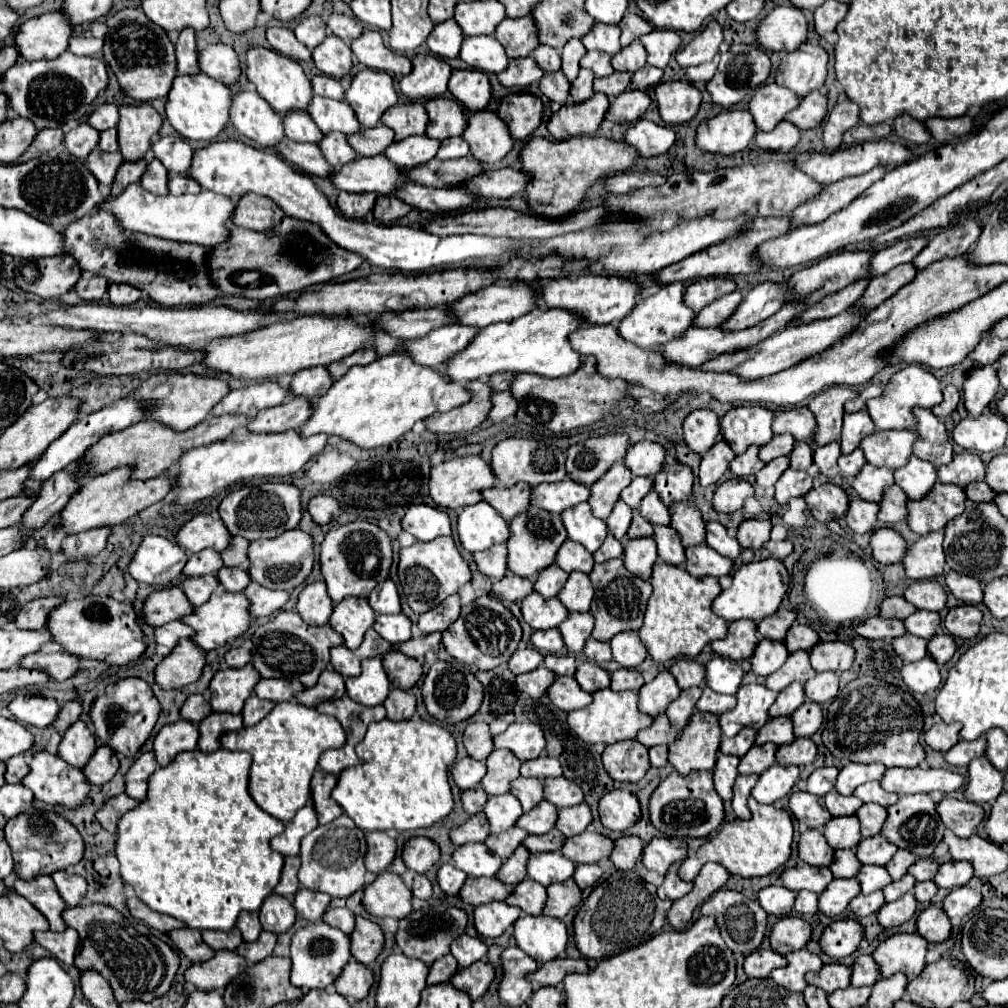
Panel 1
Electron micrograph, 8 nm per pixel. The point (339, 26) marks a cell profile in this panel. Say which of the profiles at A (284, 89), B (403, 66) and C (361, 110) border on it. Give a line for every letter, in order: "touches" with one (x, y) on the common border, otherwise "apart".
A: apart
B: touches (358, 36)
C: apart

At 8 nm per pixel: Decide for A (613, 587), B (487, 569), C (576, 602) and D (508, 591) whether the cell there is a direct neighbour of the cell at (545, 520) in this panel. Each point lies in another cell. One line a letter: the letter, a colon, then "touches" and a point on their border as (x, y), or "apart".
A: apart
B: touches (506, 556)
C: apart
D: touches (520, 576)

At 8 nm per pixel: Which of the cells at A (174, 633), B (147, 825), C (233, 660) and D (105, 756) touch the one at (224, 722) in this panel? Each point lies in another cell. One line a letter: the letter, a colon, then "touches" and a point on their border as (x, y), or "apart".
A: apart
B: touches (207, 752)
C: apart
D: apart

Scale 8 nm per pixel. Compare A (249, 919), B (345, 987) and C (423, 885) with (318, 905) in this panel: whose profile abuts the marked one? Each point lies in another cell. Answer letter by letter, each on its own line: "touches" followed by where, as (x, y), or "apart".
A: apart
B: apart
C: apart

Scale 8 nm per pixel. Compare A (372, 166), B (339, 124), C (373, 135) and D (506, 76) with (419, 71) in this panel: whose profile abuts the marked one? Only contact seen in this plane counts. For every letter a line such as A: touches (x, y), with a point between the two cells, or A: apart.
A: apart
B: apart
C: apart
D: apart

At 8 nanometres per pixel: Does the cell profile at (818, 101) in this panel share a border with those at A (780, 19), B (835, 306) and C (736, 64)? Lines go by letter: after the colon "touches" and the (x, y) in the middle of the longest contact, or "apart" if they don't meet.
A: apart
B: apart
C: apart

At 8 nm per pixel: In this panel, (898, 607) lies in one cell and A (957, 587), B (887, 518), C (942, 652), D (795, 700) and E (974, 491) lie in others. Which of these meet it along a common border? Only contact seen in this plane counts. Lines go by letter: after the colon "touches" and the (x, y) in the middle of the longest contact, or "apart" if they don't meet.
A: apart
B: apart
C: apart
D: apart
E: apart

